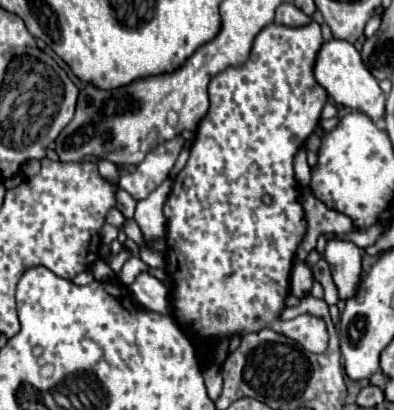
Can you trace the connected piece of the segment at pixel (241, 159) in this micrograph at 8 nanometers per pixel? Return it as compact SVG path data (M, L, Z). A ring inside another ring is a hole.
M313 19L307 25L301 27L287 27L287 25L267 25L261 29L261 33L255 37L251 55L247 59L247 63L239 65L239 67L229 67L223 73L219 73L217 77L213 77L211 85L209 85L209 101L211 107L207 111L207 115L203 117L203 121L197 127L197 135L195 141L191 145L191 155L187 159L187 165L183 167L183 171L175 177L171 193L165 201L165 217L167 217L167 273L173 281L173 289L171 289L171 303L173 303L173 317L177 319L177 323L183 325L183 329L195 331L199 333L201 339L215 339L215 337L227 337L227 335L243 335L243 333L251 333L251 331L259 331L263 327L271 327L273 331L297 341L299 345L303 345L307 351L311 353L323 353L327 349L327 329L323 319L319 317L295 317L291 321L281 321L279 313L285 307L285 297L289 293L289 273L293 267L293 257L295 257L295 249L299 245L299 241L305 235L305 221L303 221L303 209L297 203L299 199L299 191L297 191L297 183L293 177L293 157L295 153L303 147L305 139L317 129L319 123L319 115L323 105L327 103L329 95L327 91L315 81L313 77L313 61L315 55L319 51L323 43L321 37L321 25L315 23ZM263 195L271 197L271 205L263 203Z

